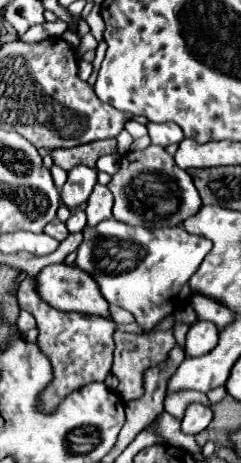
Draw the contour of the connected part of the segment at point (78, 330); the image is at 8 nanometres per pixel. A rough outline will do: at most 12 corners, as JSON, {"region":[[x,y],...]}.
{"region":[[32,277],[18,305],[34,315],[38,347],[64,393],[104,381],[114,351],[110,319],[64,313],[36,297]]}

